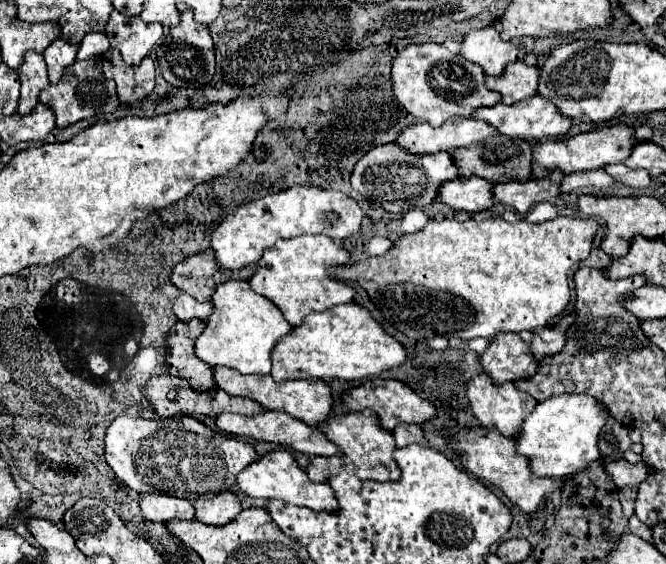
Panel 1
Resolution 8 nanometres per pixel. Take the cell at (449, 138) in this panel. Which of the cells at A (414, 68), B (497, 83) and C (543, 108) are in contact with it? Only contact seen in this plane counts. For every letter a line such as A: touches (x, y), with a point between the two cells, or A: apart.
A: touches (444, 122)
B: apart
C: touches (487, 122)

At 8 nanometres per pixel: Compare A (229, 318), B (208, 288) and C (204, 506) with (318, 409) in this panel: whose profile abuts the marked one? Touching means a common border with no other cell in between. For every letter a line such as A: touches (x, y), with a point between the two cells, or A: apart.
A: touches (240, 371)
B: apart
C: apart

